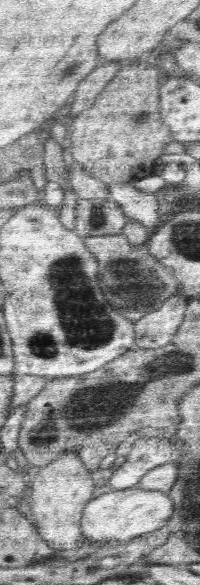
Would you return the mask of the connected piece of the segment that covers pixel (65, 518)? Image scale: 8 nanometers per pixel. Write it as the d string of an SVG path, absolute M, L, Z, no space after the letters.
M63 452L51 464L44 465L39 470L32 484L28 485L31 495L31 513L38 536L45 540L47 546L54 550L58 557L69 557L87 552L83 533L81 533L81 518L85 505L93 499L95 490L92 470L87 469L81 457L75 452Z

